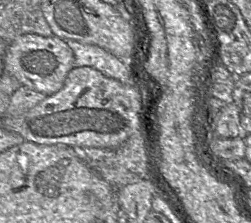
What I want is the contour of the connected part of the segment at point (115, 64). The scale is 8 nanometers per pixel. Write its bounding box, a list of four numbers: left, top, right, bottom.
[63,39,131,85]

